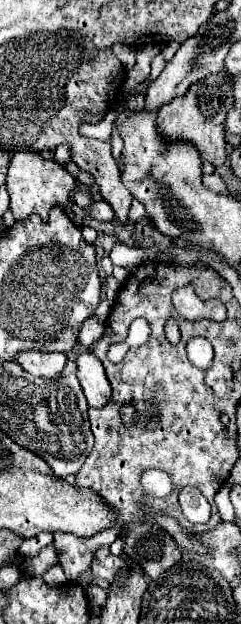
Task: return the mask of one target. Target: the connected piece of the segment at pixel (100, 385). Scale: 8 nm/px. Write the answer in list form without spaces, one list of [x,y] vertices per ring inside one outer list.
[[[89,351],[81,353],[75,363],[79,365],[79,381],[89,407],[105,407],[111,401],[111,385],[105,377],[103,363]]]

